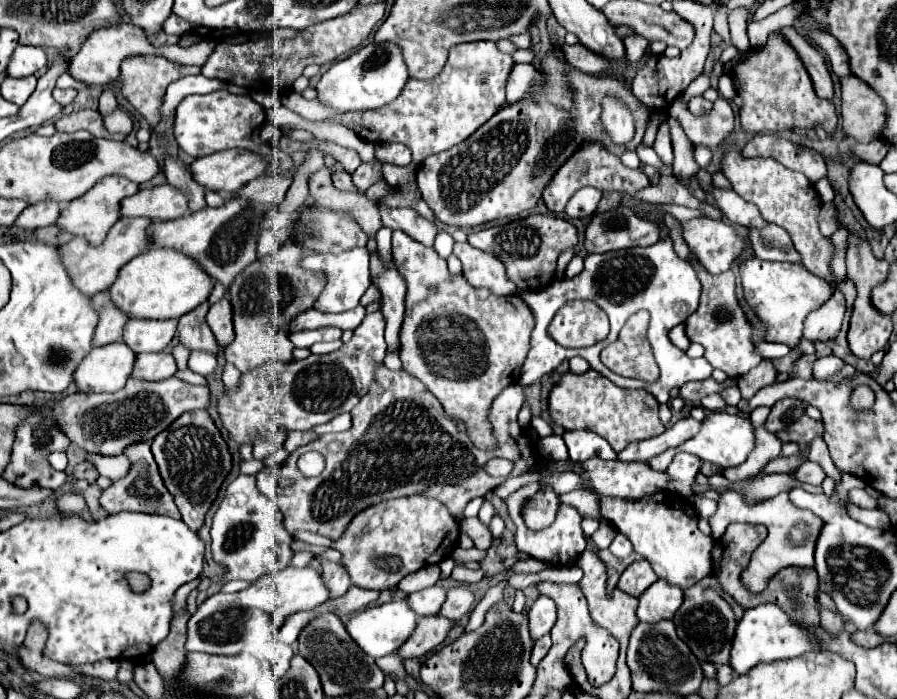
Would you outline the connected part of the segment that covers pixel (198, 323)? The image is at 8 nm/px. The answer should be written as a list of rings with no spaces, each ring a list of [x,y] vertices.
[[[203,302],[195,310],[183,314],[177,322],[179,342],[183,342],[189,350],[217,352],[217,340],[211,328],[205,324],[207,310],[209,310],[209,302]]]

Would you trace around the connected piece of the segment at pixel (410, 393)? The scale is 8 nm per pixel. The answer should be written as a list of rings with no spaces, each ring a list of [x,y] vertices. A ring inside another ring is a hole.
[[[381,366],[375,374],[375,380],[373,380],[369,392],[351,410],[353,426],[347,432],[325,434],[319,440],[297,448],[285,460],[285,464],[279,468],[281,476],[291,480],[291,486],[281,488],[281,492],[277,496],[277,506],[279,506],[279,512],[283,514],[287,532],[293,536],[297,530],[309,530],[309,532],[327,536],[331,540],[339,540],[343,536],[345,528],[349,526],[349,520],[353,520],[353,516],[357,516],[357,512],[361,512],[373,504],[385,502],[385,500],[405,498],[405,496],[415,496],[415,494],[423,494],[423,496],[439,500],[441,504],[447,506],[451,516],[461,522],[463,510],[473,498],[485,496],[487,492],[491,492],[495,486],[501,484],[499,478],[491,478],[483,470],[483,464],[495,456],[507,458],[513,462],[511,476],[519,476],[519,474],[535,470],[535,468],[545,468],[549,472],[569,470],[565,466],[565,462],[543,464],[543,460],[537,456],[533,442],[527,438],[523,428],[517,424],[517,414],[519,414],[523,402],[525,402],[525,394],[523,394],[521,384],[511,384],[501,392],[501,396],[497,396],[497,400],[493,402],[493,408],[489,408],[489,424],[493,424],[493,436],[497,440],[497,446],[493,450],[479,450],[469,440],[467,428],[463,428],[461,422],[449,418],[445,414],[445,410],[441,408],[441,404],[437,402],[437,398],[417,378],[409,376],[405,370],[391,372],[385,366]],[[309,450],[321,452],[327,460],[325,470],[317,478],[305,478],[297,468],[297,458]]]

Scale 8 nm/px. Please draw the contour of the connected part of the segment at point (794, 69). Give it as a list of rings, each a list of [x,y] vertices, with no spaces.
[[[771,32],[763,48],[745,52],[745,58],[731,70],[731,80],[743,100],[739,116],[745,132],[759,134],[793,128],[823,128],[827,134],[831,134],[837,128],[837,112],[833,102],[821,100],[815,94],[809,72],[801,64],[801,58],[797,52],[793,52],[785,36],[779,36],[779,32]]]

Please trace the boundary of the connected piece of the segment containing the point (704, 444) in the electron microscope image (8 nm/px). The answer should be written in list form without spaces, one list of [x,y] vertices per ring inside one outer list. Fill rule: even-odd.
[[[713,412],[713,414],[709,414],[705,418],[703,428],[699,430],[697,436],[689,438],[685,444],[681,444],[677,448],[667,448],[665,452],[661,452],[661,456],[653,456],[653,460],[649,460],[647,464],[653,470],[665,470],[679,450],[687,450],[687,452],[699,456],[701,460],[709,460],[709,462],[719,464],[723,468],[731,468],[731,466],[743,464],[747,460],[747,454],[753,450],[753,446],[755,446],[753,426],[751,426],[749,418],[743,418],[743,416],[737,416],[737,414],[729,414],[729,412]]]

